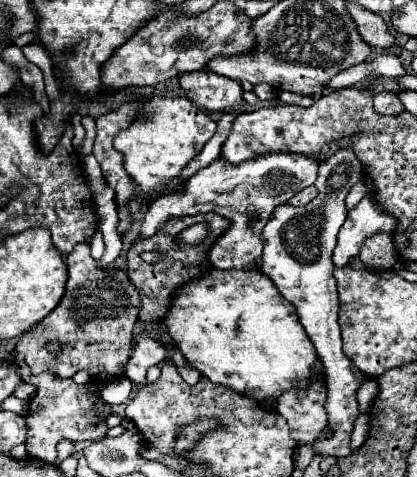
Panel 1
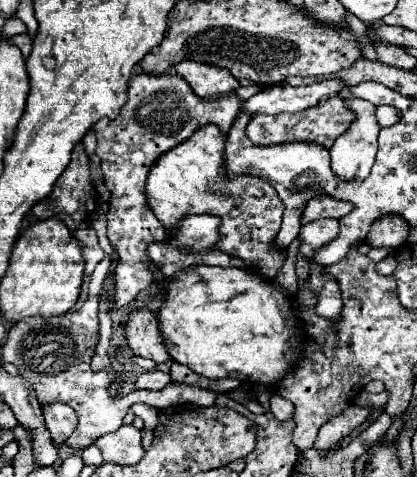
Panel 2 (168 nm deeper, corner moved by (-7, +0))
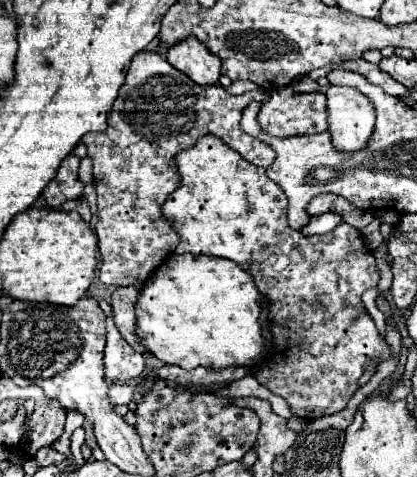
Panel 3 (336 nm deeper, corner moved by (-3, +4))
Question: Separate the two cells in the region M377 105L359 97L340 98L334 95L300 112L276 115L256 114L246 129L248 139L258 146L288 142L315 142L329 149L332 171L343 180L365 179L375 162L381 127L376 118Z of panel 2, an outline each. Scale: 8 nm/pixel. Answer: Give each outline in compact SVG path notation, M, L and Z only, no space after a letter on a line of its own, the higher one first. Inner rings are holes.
M334 95L326 102L318 103L300 112L253 115L246 132L248 139L258 146L280 145L288 142L315 142L330 149L336 138L348 130L352 120L353 112L345 106L345 100Z
M350 96L345 99L345 106L353 112L353 120L348 130L338 136L329 149L332 171L335 172L336 177L343 180L365 179L374 165L379 146L377 139L381 127L376 118L377 105L368 102L368 100Z

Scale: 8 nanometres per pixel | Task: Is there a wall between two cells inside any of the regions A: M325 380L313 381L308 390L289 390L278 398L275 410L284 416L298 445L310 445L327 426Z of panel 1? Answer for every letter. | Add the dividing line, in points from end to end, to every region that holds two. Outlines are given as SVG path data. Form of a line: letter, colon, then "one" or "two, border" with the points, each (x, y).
A: one

